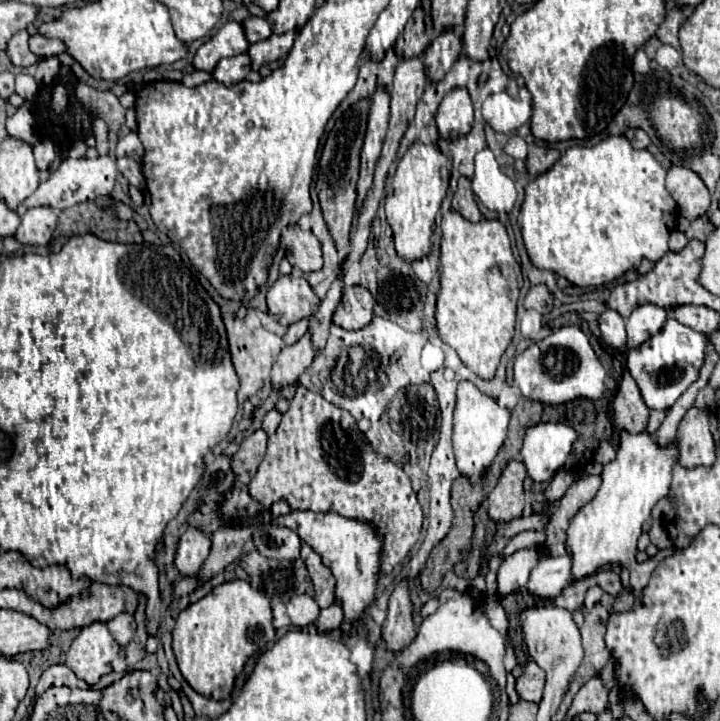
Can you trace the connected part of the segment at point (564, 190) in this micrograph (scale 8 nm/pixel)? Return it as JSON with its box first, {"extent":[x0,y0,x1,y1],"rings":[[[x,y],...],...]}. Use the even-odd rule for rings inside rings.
{"extent":[519,135,677,287],"rings":[[[623,135],[621,137],[609,137],[609,139],[601,141],[595,147],[571,147],[571,149],[567,149],[561,155],[561,159],[549,171],[545,171],[545,175],[535,177],[525,187],[525,201],[523,201],[523,207],[521,207],[521,213],[519,213],[519,227],[521,227],[521,233],[523,233],[525,249],[529,253],[531,263],[537,269],[547,269],[547,271],[553,271],[553,273],[565,277],[573,285],[579,285],[579,287],[595,287],[595,285],[611,283],[611,281],[623,277],[629,269],[637,269],[643,259],[659,261],[669,251],[669,247],[667,247],[669,233],[677,225],[677,203],[673,201],[673,197],[669,195],[669,191],[665,187],[665,175],[667,175],[667,171],[657,163],[657,159],[647,149],[641,149],[641,151],[633,149]]]}

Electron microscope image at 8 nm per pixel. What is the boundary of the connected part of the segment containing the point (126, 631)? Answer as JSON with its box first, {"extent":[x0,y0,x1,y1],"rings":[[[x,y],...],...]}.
{"extent":[107,613,135,645],"rings":[[[119,613],[111,621],[107,621],[107,629],[119,645],[127,645],[135,633],[135,619],[131,613]]]}

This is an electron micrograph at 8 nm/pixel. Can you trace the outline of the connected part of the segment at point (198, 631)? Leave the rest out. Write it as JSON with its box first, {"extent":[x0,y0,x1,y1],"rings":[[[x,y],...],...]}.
{"extent":[173,579,275,699],"rings":[[[241,579],[223,583],[203,599],[191,603],[179,613],[173,629],[173,651],[185,681],[199,695],[227,699],[245,661],[275,639],[271,621],[269,599]]]}

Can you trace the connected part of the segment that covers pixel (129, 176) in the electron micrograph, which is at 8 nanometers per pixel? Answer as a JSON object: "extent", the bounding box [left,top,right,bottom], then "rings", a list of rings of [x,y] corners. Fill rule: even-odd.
{"extent":[117,159,145,189],"rings":[[[117,159],[117,171],[137,189],[145,189],[145,179],[141,175],[141,165],[135,159]]]}

